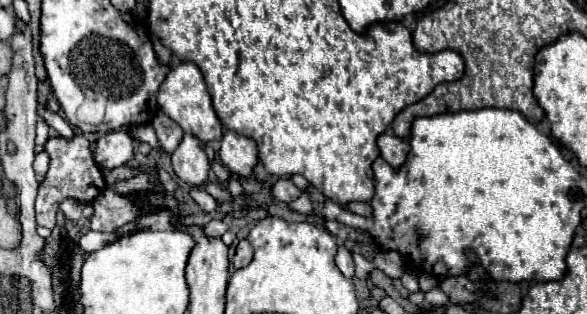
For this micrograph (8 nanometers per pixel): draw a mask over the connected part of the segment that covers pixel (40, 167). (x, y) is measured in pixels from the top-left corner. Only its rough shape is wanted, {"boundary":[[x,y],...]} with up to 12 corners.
{"boundary":[[40,151],[34,159],[34,171],[38,177],[44,177],[48,171],[46,151]]}

